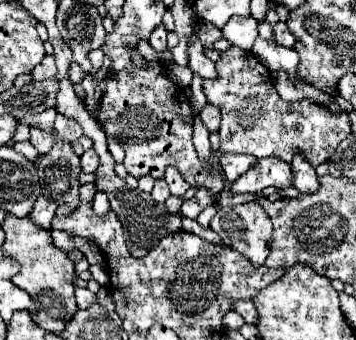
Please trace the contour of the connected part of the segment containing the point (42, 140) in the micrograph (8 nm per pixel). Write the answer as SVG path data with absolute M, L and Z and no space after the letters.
M32 127L30 129L30 143L38 149L38 153L48 153L52 149L52 143L54 143L54 133L50 131L44 131L40 127Z

